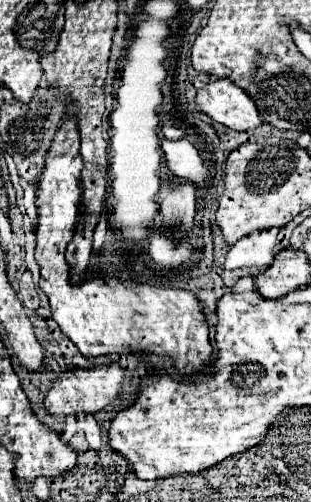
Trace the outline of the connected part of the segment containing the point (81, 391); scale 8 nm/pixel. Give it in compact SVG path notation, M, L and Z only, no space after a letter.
M116 361L94 369L72 369L72 371L60 373L44 397L44 407L48 409L50 415L64 415L64 417L80 415L80 413L94 415L116 399L122 379L124 379L124 371Z

